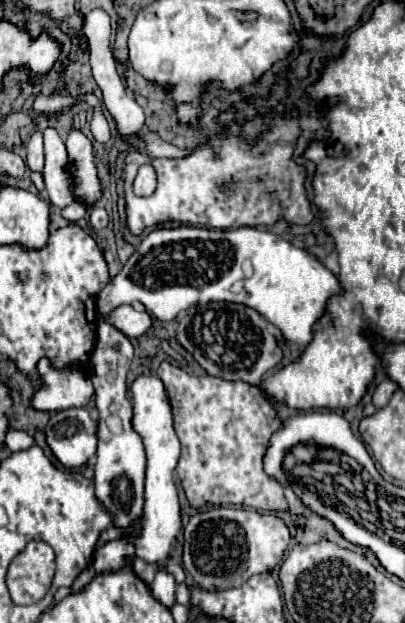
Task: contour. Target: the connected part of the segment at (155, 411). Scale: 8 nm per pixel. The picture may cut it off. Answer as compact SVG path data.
M141 375L141 377L137 377L133 387L131 387L131 393L133 393L133 427L137 429L137 433L141 433L146 453L143 515L133 525L129 525L127 529L111 525L107 531L101 533L99 539L100 541L108 542L113 541L113 539L127 537L135 545L135 555L137 557L141 557L141 559L145 559L149 563L161 563L161 561L169 559L171 545L173 545L177 533L181 531L181 509L179 509L177 489L175 489L175 481L173 481L175 465L177 465L177 459L179 459L179 439L177 439L173 427L173 416L169 399L167 399L167 391L165 391L165 387L163 387L163 383L161 383L161 379L157 375Z

